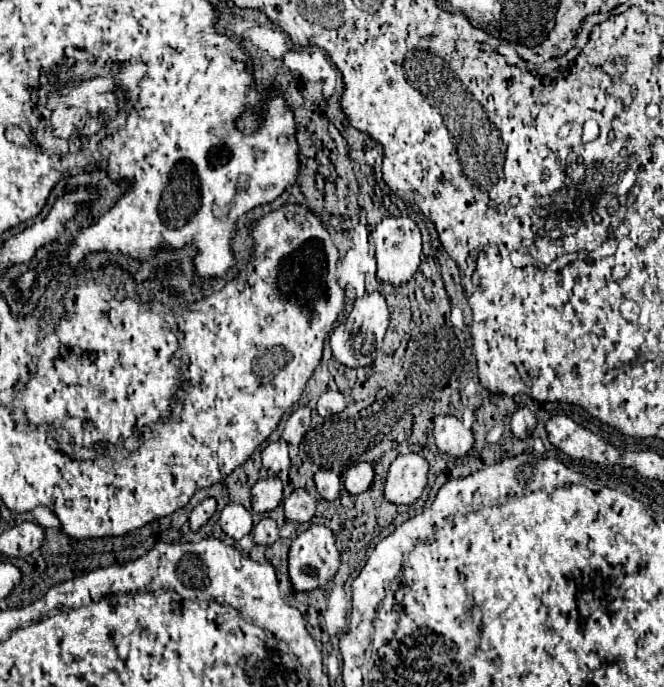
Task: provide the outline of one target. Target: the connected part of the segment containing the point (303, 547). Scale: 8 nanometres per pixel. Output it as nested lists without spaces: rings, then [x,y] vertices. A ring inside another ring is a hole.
[[[312,524],[308,530],[304,530],[302,534],[298,534],[292,540],[290,554],[288,554],[288,574],[290,574],[290,580],[296,590],[306,592],[306,590],[324,586],[336,574],[338,564],[340,564],[340,552],[336,548],[334,534],[328,526]]]

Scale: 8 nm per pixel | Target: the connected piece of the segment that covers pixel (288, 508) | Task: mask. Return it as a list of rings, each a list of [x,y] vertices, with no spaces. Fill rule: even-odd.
[[[298,488],[284,500],[284,512],[292,522],[308,522],[316,512],[316,498],[308,490]]]

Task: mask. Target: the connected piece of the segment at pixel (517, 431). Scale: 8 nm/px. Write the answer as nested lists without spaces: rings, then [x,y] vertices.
[[[520,406],[514,414],[512,414],[512,420],[510,420],[510,428],[514,432],[516,438],[520,440],[526,440],[532,430],[536,426],[536,416],[526,408],[526,406]]]

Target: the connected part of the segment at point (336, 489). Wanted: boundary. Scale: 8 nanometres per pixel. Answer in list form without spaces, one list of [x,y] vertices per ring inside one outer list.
[[[320,470],[314,476],[316,490],[324,500],[336,500],[340,496],[340,478],[330,470]]]

